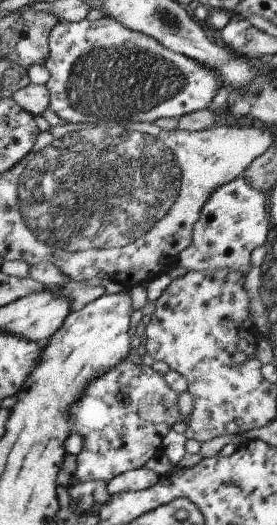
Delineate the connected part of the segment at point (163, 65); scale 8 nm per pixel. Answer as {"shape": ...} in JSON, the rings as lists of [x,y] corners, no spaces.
{"shape":[[[103,16],[95,21],[89,21],[86,18],[83,18],[78,22],[56,22],[49,32],[47,41],[48,55],[43,66],[45,66],[45,69],[47,69],[49,73],[49,78],[44,83],[49,96],[48,109],[65,123],[80,124],[83,122],[127,121],[151,124],[156,119],[159,119],[159,117],[180,118],[182,115],[191,113],[192,111],[204,110],[207,105],[211,103],[211,99],[215,97],[215,94],[222,83],[218,78],[218,73],[213,68],[209,69],[208,67],[200,66],[200,63],[195,62],[194,59],[187,58],[186,55],[172,52],[170,49],[163,47],[156,39],[136,31],[131,31],[130,29],[123,27],[117,20]]]}

